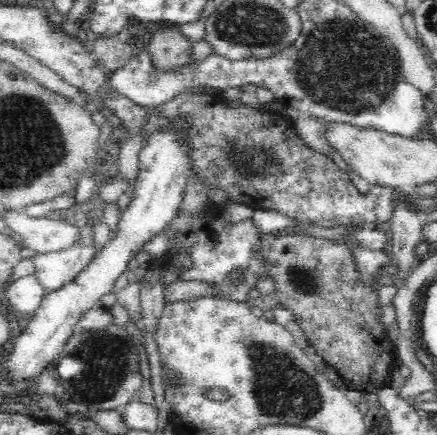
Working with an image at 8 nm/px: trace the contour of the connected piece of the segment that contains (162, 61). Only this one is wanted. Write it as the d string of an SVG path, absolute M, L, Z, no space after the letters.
M157 25L157 28L159 30L151 32L147 47L159 69L178 67L191 57L195 44L183 35L181 29L161 28L160 25Z

